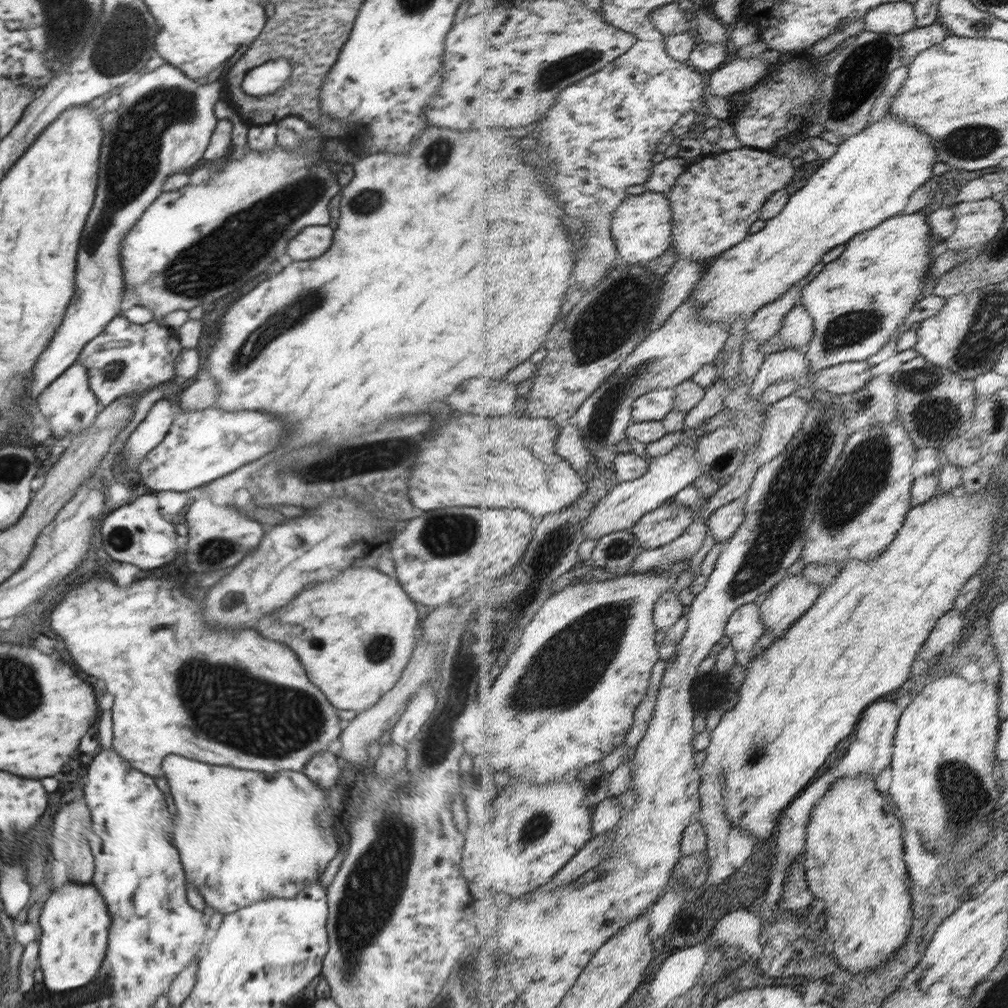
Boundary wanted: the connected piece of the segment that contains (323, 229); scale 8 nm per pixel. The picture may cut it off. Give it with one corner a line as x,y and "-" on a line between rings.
316,225
303,228
287,246
287,254
294,261
319,258
330,248
333,241
332,228
329,225

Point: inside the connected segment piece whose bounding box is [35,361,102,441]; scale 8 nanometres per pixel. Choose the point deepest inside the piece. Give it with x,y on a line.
69,405

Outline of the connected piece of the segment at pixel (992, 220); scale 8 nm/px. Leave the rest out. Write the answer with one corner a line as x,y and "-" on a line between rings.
990,196
976,202
956,204
954,232
943,238
947,249
954,250
962,260
974,259
1003,228
1004,209
999,198

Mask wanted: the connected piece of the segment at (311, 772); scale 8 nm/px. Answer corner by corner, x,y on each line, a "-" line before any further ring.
329,750
320,751
308,759
302,771
323,791
329,792
330,788
335,788
336,780
340,776
337,757

